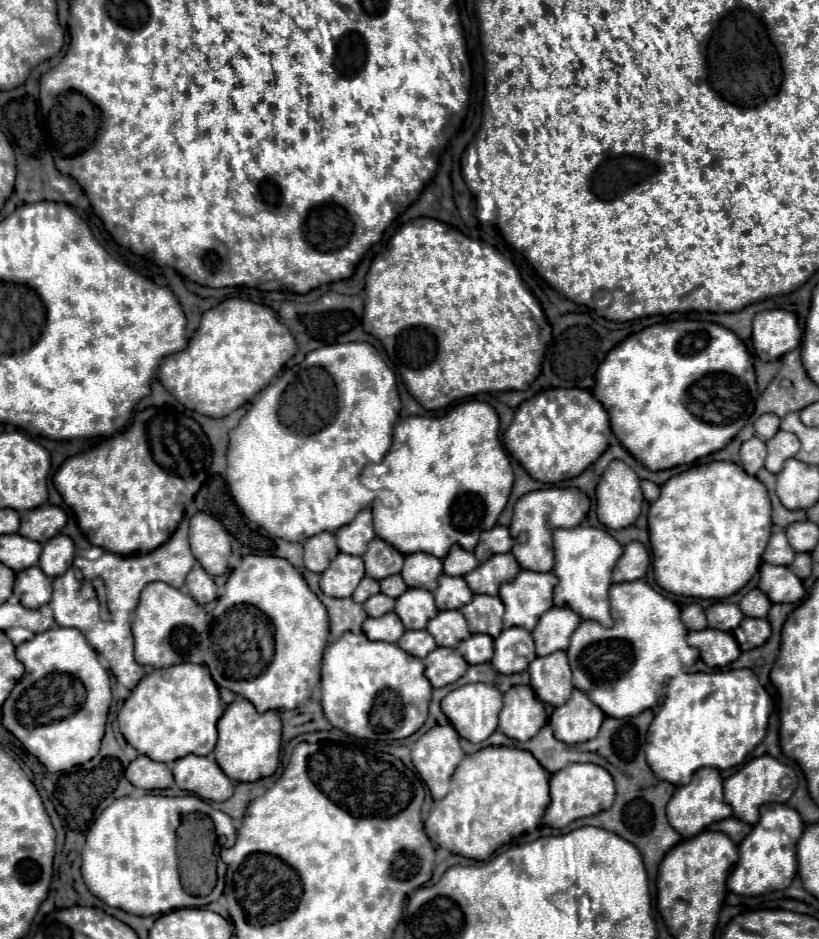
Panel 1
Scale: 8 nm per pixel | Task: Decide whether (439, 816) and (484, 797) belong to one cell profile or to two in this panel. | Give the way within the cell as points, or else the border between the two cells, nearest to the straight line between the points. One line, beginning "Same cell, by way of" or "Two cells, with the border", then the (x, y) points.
Same cell, by way of (438, 812), (470, 787)

